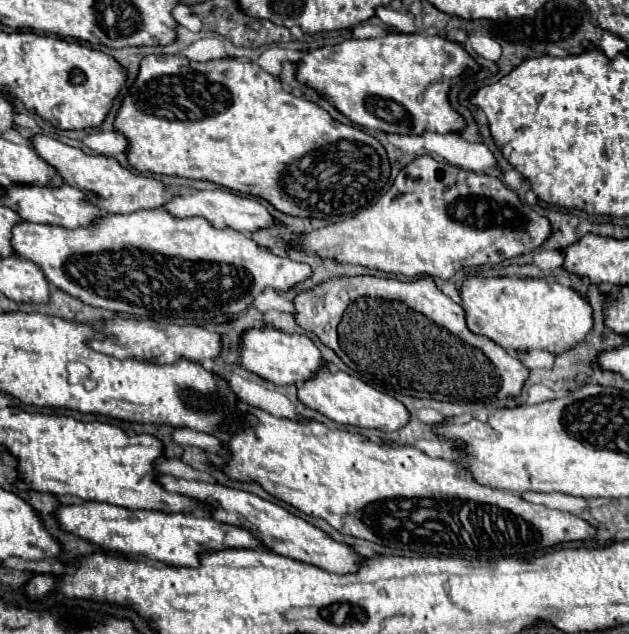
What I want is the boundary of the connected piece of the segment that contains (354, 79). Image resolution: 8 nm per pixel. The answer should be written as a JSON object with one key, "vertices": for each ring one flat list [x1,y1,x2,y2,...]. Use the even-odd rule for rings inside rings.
{"vertices":[[388,33,376,39,348,39,334,47,322,47,308,51,298,65,296,77,300,83,316,89,320,95,330,99,334,107,348,117,352,123,384,133,422,135,422,133,458,133,466,127,466,119,452,109,448,93,452,79,462,75,468,67,474,67,474,57,460,45,446,37,430,37,420,33]]}

